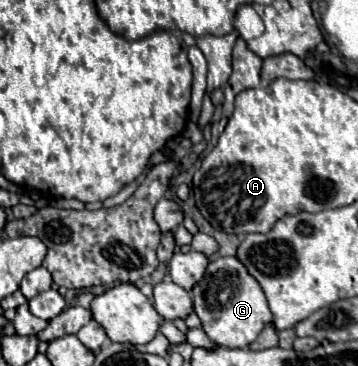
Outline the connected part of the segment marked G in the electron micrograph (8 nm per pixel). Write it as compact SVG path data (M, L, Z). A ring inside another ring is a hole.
M234 256L216 258L210 262L202 280L190 290L190 298L194 302L194 312L198 314L202 328L210 330L210 334L218 334L220 346L246 348L258 338L264 324L272 320L272 312L260 284Z

